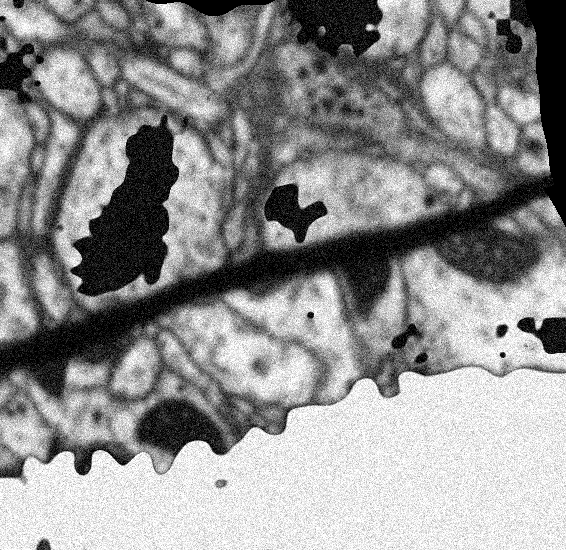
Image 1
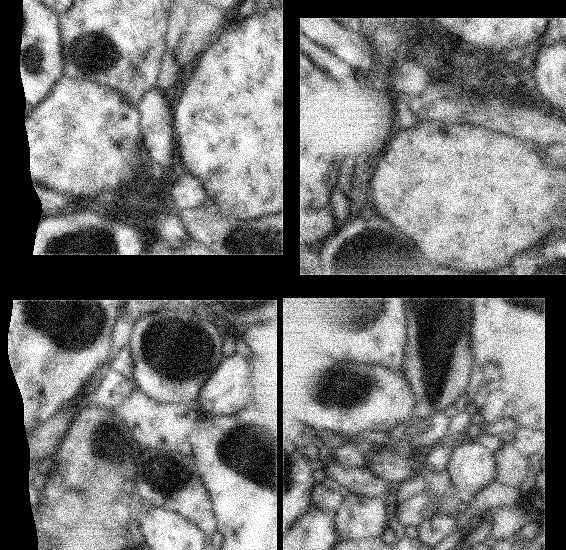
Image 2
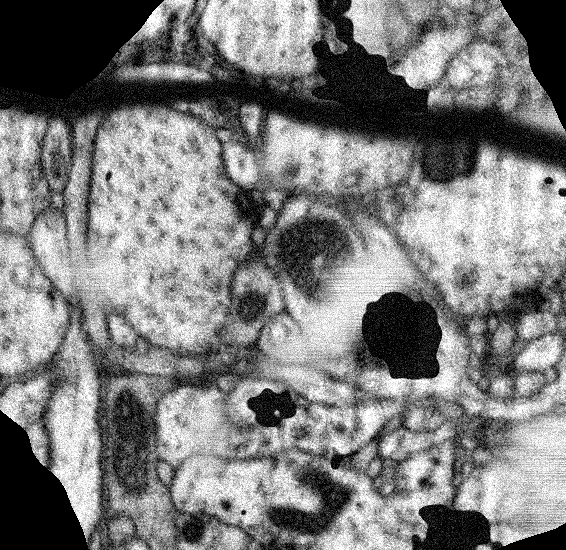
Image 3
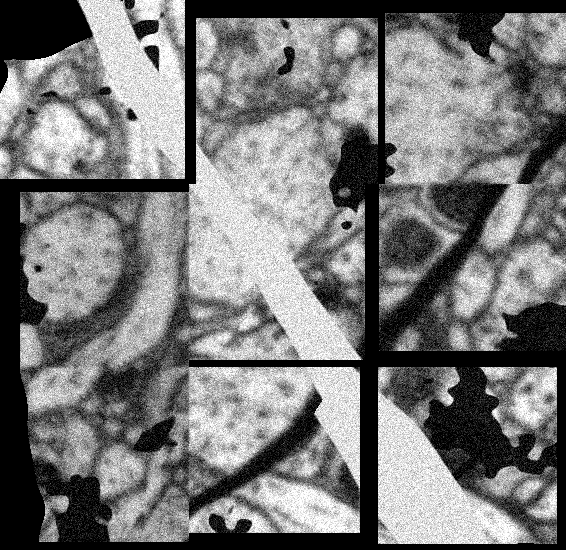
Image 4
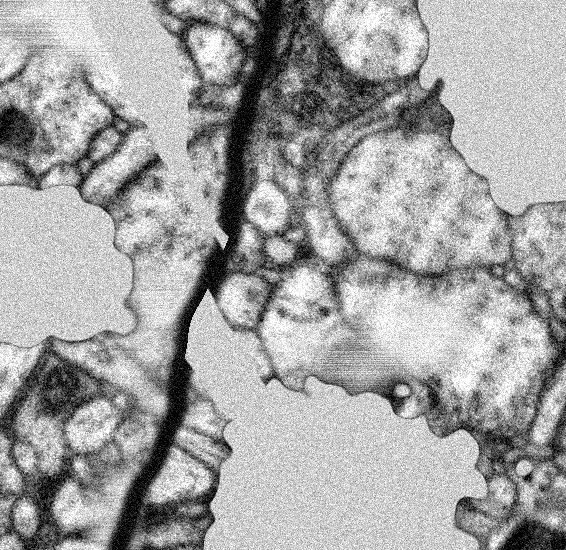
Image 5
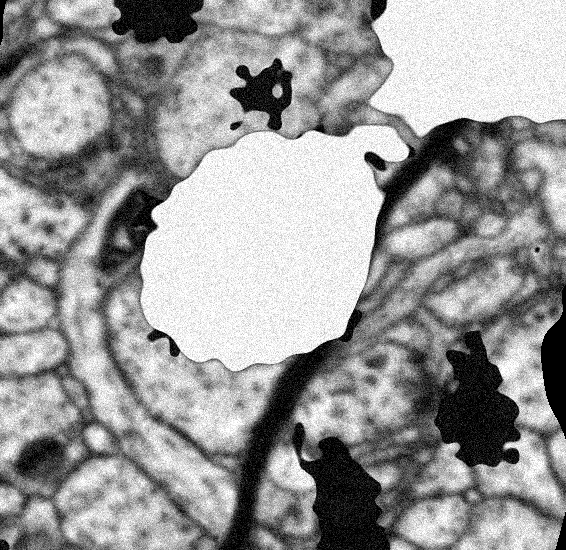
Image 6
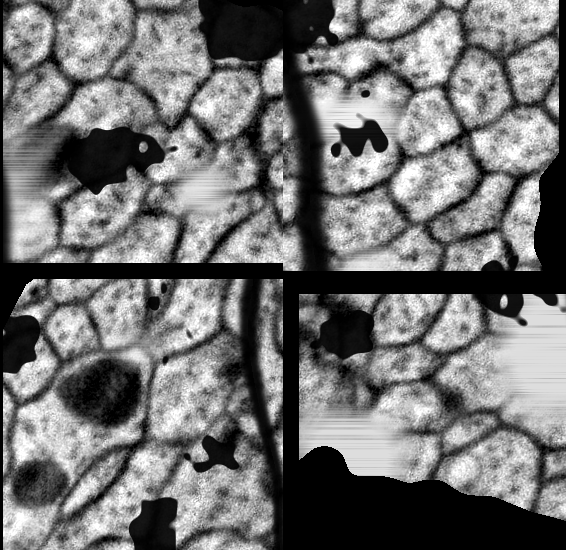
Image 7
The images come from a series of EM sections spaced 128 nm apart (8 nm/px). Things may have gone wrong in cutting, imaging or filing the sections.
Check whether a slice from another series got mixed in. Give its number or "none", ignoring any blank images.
7

